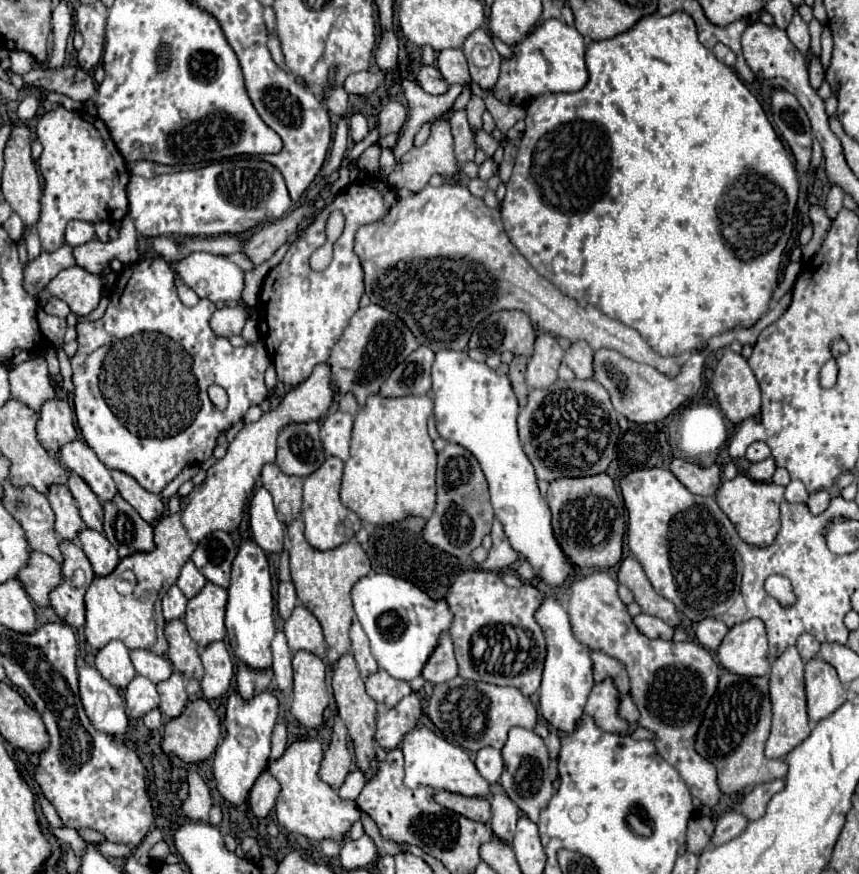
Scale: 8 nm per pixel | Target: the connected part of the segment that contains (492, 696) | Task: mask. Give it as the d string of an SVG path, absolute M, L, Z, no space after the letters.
M454 677L448 683L434 687L434 695L428 703L428 717L448 741L474 753L482 747L502 749L512 727L534 729L538 721L534 703L522 695L520 689L478 683L464 677Z

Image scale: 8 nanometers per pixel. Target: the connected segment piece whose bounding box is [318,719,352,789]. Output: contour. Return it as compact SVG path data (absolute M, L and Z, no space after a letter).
M336 719L334 731L332 731L332 743L324 751L324 759L322 759L320 771L318 771L320 779L326 781L332 789L340 789L344 785L344 779L352 767L352 757L346 747L346 739L348 739L346 727L340 719Z

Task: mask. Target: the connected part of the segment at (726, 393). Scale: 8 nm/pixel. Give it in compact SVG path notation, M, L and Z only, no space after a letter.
M726 349L712 375L716 399L732 423L760 413L760 387L748 361Z

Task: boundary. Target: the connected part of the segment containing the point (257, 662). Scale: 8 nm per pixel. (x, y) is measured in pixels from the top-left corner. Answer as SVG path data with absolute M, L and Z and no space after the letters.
M242 537L236 559L232 561L232 579L226 603L226 633L234 655L254 669L268 669L272 663L270 641L276 633L272 613L274 599L266 555L252 537Z

